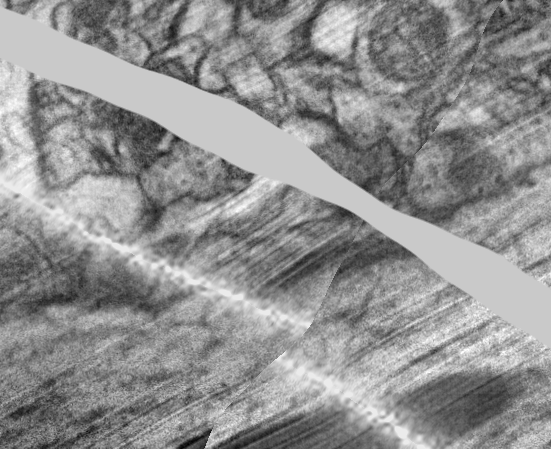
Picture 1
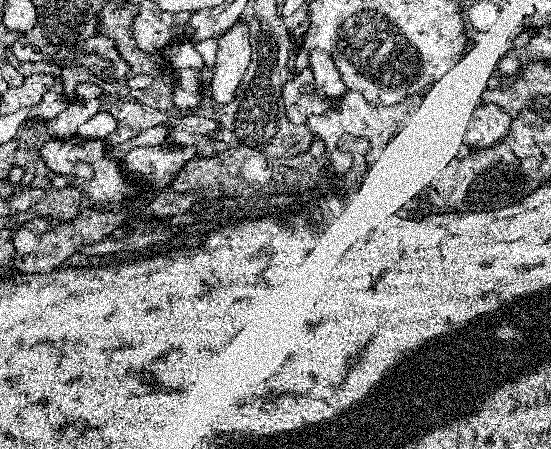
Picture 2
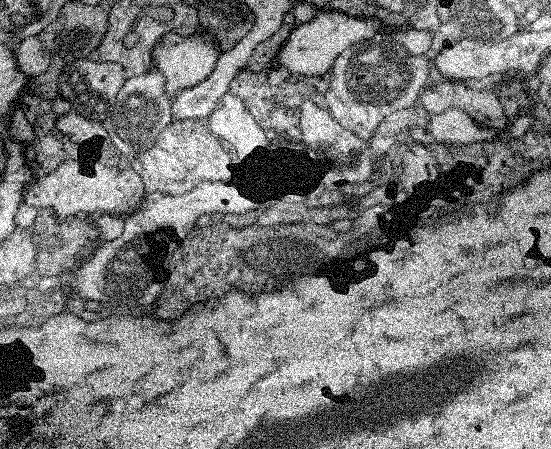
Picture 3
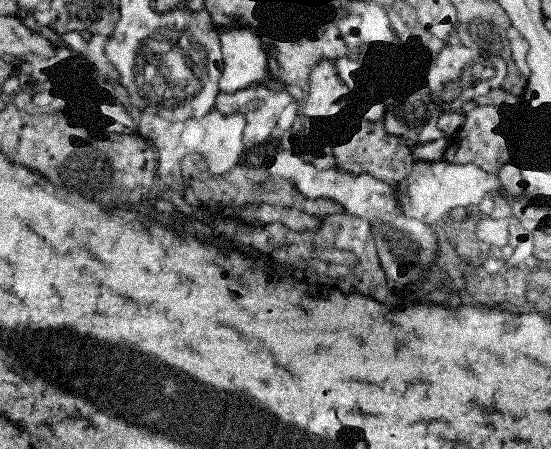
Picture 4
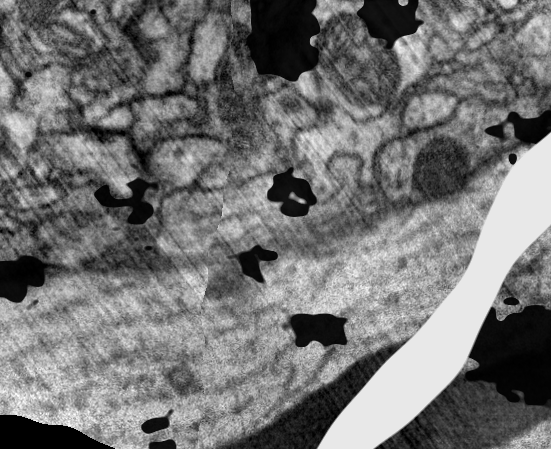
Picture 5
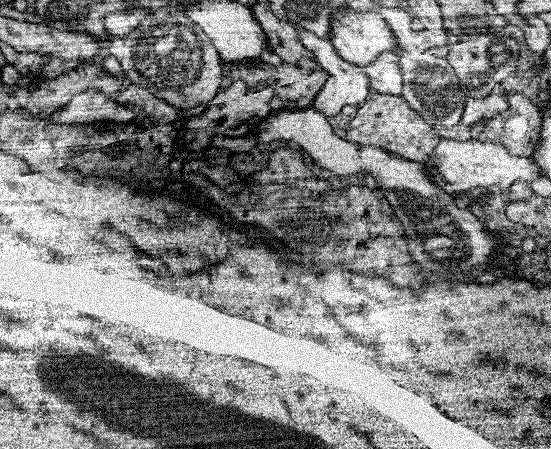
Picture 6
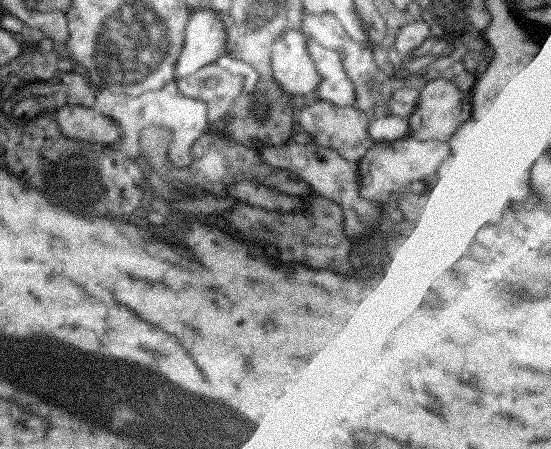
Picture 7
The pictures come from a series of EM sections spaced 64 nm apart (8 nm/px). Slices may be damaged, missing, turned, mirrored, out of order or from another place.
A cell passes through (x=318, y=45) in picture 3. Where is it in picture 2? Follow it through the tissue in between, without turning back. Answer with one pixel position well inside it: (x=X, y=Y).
(x=323, y=68)

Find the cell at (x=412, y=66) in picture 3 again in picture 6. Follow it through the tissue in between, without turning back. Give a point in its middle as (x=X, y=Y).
(x=168, y=57)

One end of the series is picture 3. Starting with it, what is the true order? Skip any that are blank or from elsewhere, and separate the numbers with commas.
3, 6, 1, 4, 7, 5, 2

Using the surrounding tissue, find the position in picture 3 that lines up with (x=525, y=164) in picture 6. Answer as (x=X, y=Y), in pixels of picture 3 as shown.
(x=45, y=183)

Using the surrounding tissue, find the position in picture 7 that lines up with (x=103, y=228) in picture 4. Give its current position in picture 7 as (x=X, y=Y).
(x=92, y=242)

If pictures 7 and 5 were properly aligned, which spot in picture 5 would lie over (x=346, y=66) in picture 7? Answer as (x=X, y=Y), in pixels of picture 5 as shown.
(x=151, y=56)

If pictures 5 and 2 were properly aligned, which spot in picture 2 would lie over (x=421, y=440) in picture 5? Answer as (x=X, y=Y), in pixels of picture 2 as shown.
(x=408, y=421)

